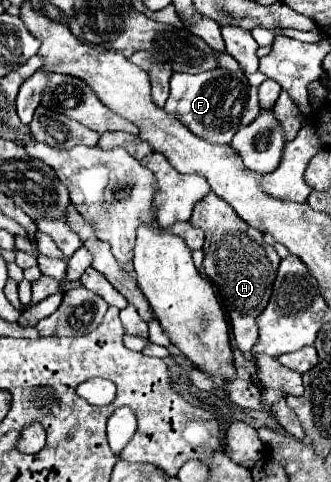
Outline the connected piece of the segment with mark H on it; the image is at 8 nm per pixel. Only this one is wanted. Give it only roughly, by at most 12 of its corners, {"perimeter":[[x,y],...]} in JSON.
{"perimeter":[[208,193],[190,225],[204,275],[254,361],[280,257],[260,231]]}

